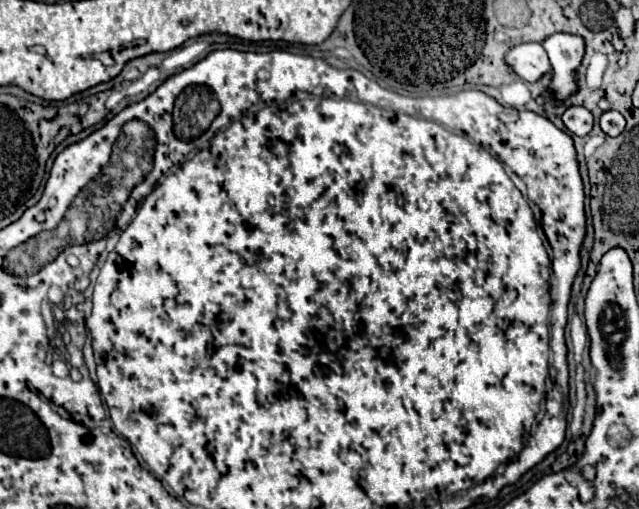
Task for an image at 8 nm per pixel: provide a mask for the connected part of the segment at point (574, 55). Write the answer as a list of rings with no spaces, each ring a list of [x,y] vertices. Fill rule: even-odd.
[[[556,33],[548,37],[542,45],[552,63],[552,91],[556,93],[558,101],[564,101],[578,89],[574,81],[574,71],[582,61],[584,41],[576,35]]]

